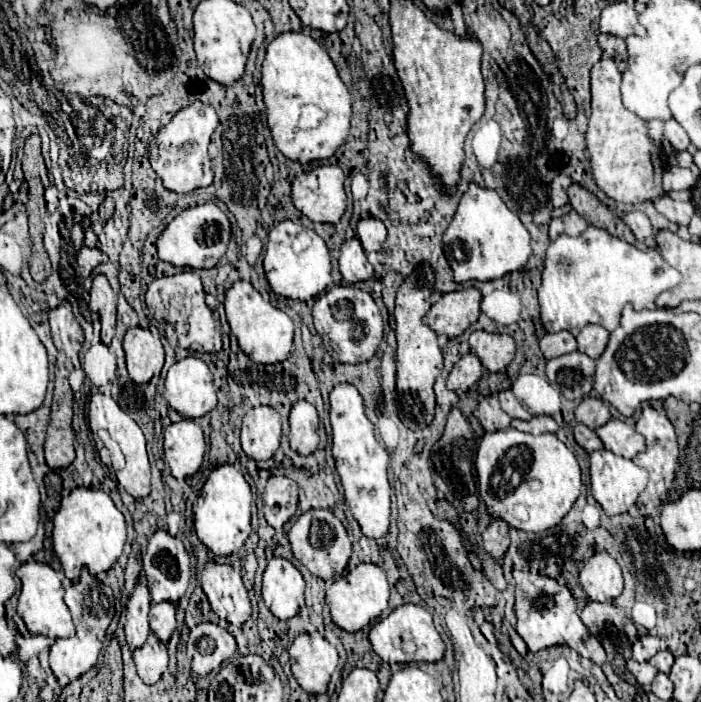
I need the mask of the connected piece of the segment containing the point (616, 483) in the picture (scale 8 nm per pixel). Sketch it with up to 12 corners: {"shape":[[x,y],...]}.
{"shape":[[608,449],[590,453],[590,491],[606,515],[626,513],[648,471]]}

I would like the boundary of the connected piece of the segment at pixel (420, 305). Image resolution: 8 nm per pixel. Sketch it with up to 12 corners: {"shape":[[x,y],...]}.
{"shape":[[418,263],[396,293],[396,407],[410,429],[434,419],[442,373],[424,325],[434,271]]}

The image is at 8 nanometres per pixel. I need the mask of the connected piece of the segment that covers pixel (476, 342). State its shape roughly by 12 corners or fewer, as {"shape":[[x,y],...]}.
{"shape":[[472,331],[470,349],[492,373],[516,353],[510,335]]}

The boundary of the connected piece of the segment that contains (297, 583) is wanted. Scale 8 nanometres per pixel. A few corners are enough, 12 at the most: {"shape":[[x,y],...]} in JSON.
{"shape":[[282,557],[264,571],[262,599],[282,621],[304,605],[302,573]]}

